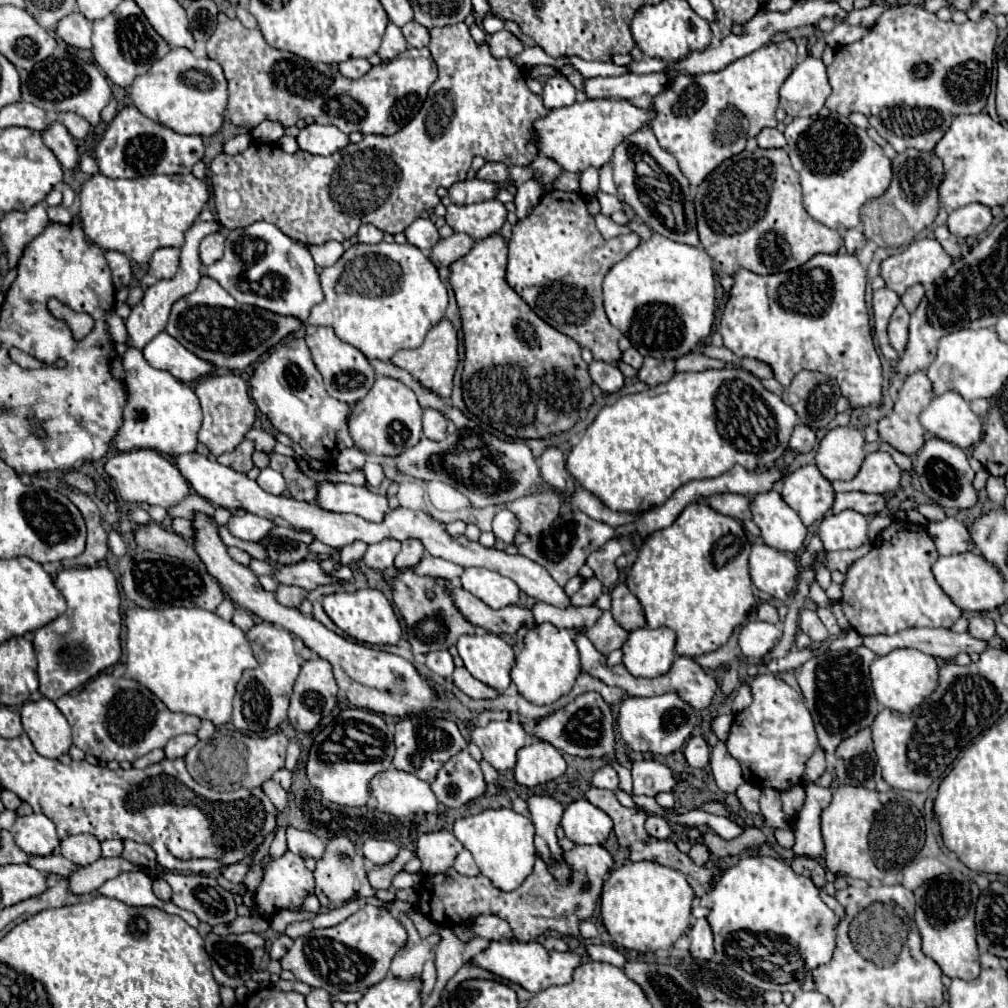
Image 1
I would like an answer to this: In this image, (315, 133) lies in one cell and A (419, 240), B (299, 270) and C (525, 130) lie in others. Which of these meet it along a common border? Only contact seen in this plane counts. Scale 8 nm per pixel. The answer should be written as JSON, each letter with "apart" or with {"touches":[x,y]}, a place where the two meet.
{"A":"apart","B":"apart","C":{"touches":[323,155]}}

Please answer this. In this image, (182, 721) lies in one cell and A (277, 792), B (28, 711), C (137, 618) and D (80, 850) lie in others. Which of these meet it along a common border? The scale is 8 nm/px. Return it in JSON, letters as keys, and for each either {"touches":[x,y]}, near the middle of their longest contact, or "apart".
{"A":"apart","B":{"touches":[65,719]},"C":{"touches":[160,699]},"D":"apart"}

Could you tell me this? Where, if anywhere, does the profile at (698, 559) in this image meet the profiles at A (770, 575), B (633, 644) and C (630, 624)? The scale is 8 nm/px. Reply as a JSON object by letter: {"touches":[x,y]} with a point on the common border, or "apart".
{"A":{"touches":[748,567]},"B":{"touches":[672,630]},"C":{"touches":[638,600]}}

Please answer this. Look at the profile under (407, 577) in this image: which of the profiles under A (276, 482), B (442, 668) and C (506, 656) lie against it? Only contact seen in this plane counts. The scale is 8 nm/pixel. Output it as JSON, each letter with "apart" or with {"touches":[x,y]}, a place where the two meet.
{"A":"apart","B":{"touches":[435,650]},"C":{"touches":[462,635]}}

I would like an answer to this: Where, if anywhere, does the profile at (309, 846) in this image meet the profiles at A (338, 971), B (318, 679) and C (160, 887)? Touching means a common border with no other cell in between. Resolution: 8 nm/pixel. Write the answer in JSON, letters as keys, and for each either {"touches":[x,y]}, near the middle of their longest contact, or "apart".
{"A":"apart","B":"apart","C":"apart"}

